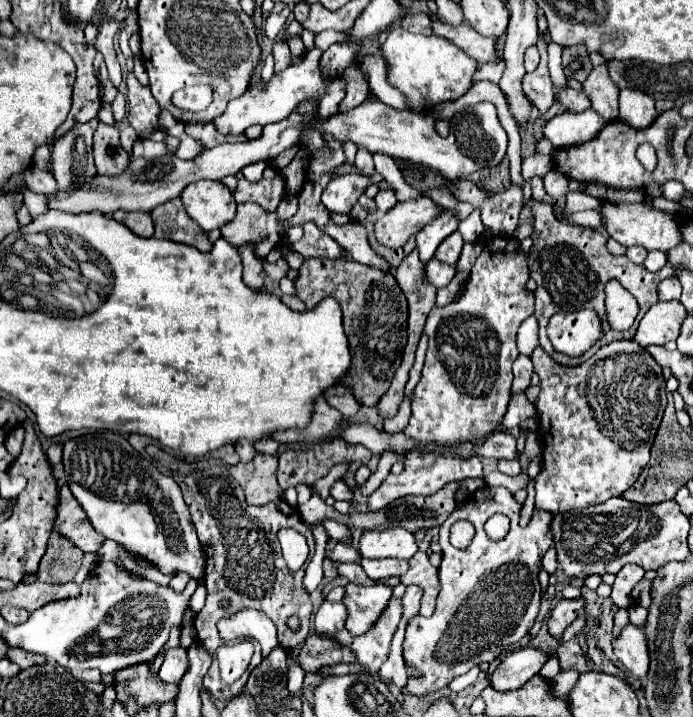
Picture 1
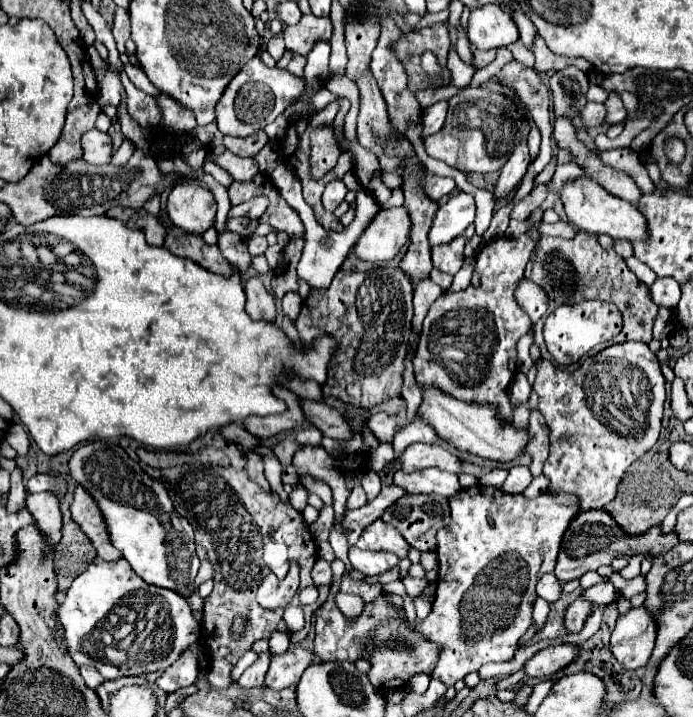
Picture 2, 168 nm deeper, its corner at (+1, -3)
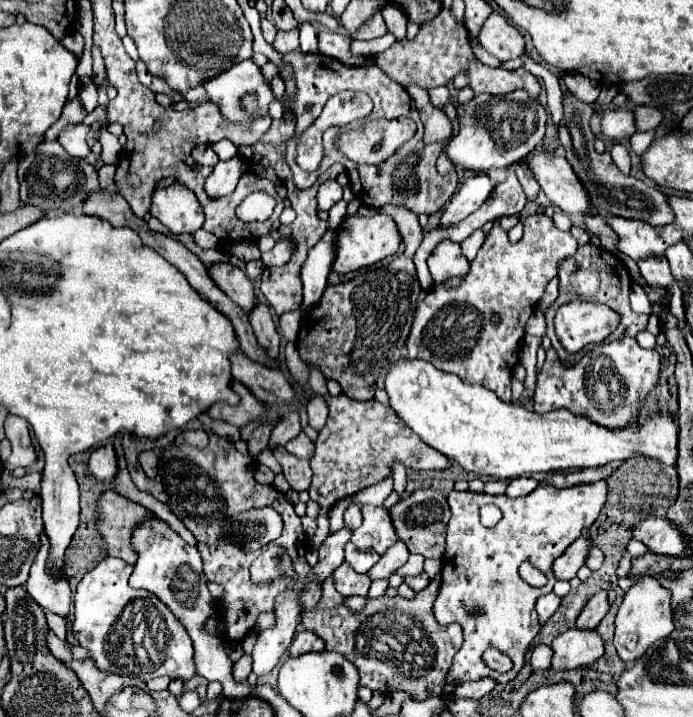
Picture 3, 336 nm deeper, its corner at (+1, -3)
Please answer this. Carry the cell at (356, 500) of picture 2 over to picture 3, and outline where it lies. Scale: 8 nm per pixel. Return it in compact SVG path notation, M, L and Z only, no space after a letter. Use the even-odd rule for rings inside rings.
M345 497L341 503L337 503L333 507L333 511L331 511L331 531L337 531L337 529L343 527L343 513L351 505L351 501L353 501L353 497Z

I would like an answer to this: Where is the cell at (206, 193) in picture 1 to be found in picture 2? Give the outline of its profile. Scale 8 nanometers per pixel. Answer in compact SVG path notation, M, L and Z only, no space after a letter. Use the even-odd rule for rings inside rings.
M183 181L179 183L167 199L167 215L185 233L203 235L215 223L215 199L213 193L199 185Z

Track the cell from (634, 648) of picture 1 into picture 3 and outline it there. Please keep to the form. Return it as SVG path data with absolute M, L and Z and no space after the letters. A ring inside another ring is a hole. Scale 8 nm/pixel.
M645 577L635 583L623 597L623 603L617 611L615 617L615 639L613 645L621 657L621 661L629 663L629 661L637 661L641 655L645 655L645 651L659 641L661 637L667 637L671 631L675 631L675 623L673 623L673 609L669 605L669 591L665 591L665 587L661 587L657 583L657 579L653 577Z

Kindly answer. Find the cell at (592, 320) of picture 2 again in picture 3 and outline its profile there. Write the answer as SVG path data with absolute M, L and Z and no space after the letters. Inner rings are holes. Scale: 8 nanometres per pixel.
M571 301L557 309L555 333L570 353L579 352L588 344L604 341L619 325L619 313L607 305Z

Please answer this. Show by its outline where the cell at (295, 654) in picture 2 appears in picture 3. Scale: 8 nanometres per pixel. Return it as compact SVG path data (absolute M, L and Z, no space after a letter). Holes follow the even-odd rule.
M301 631L293 639L293 643L289 647L289 653L291 655L305 655L309 651L323 651L323 649L325 649L325 643L317 635L313 635L311 631Z

